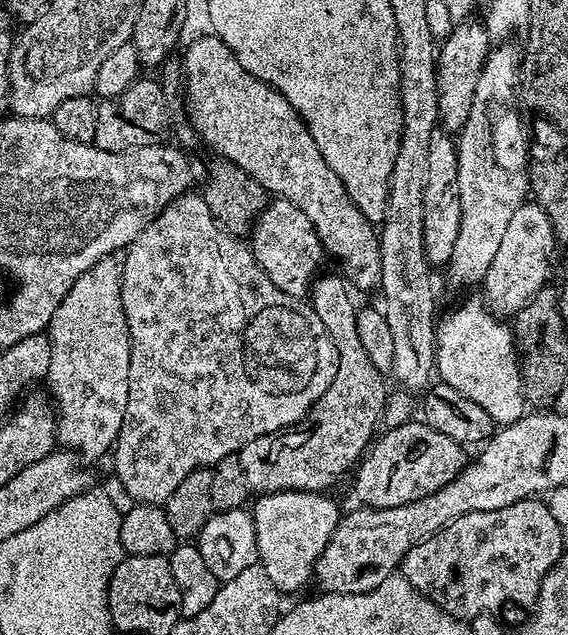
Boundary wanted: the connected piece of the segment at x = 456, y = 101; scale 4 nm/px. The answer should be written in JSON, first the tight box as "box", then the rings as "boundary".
{"box":[436,18,490,133],"boundary":[[[464,18],[453,27],[445,40],[439,45],[438,55],[436,57],[436,89],[438,90],[438,110],[440,111],[440,120],[443,127],[449,133],[459,133],[460,128],[466,122],[470,106],[474,102],[474,86],[478,86],[478,74],[482,74],[484,63],[490,51],[490,32],[483,23],[480,24],[473,18]]]}

